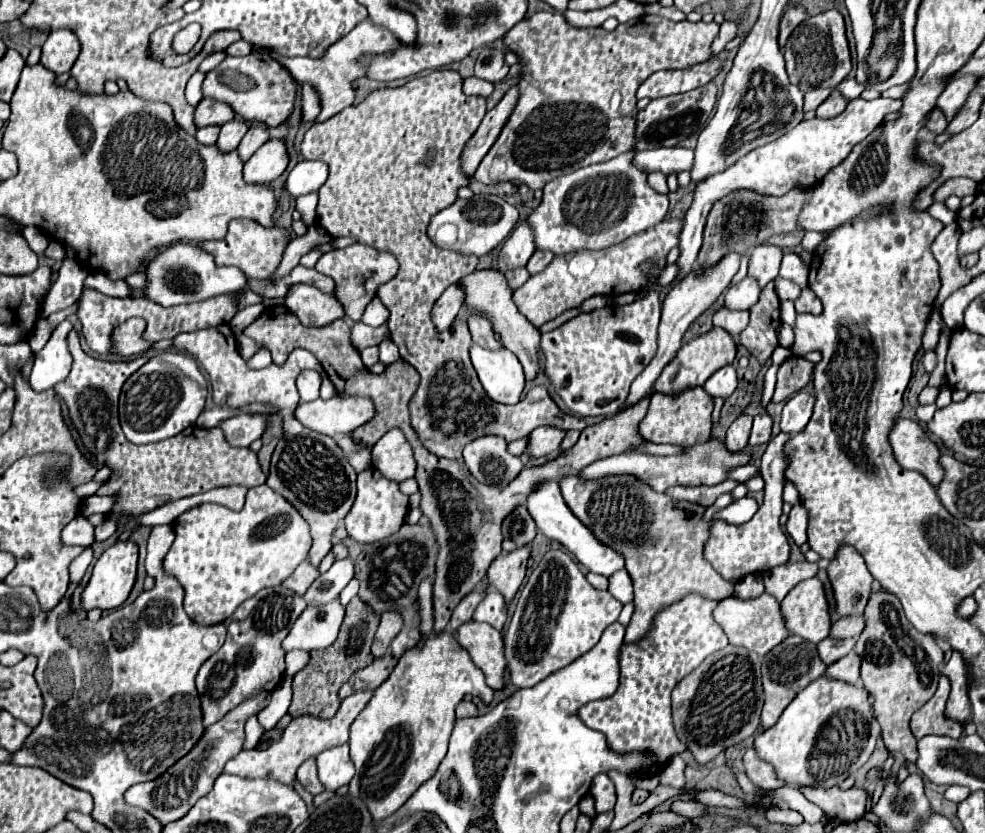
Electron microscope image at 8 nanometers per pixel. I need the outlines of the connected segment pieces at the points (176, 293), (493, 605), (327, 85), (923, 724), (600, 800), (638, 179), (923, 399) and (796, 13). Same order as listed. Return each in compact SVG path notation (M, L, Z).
M185 242L171 244L163 252L159 252L153 260L149 260L145 266L145 276L147 276L145 296L155 304L163 304L167 308L177 304L207 300L219 294L239 292L245 288L245 282L247 282L247 278L237 268L217 268L209 252L201 252L201 248Z
M493 590L489 592L481 604L477 606L475 614L473 614L473 620L475 622L487 622L491 624L493 628L497 628L499 632L505 628L505 622L507 622L507 604L505 604L505 598Z
M365 18L351 34L347 34L345 38L341 38L337 44L333 44L327 54L319 60L303 56L303 58L287 58L280 56L275 51L270 51L270 56L279 60L291 74L293 78L303 84L303 82L311 82L319 92L321 92L321 114L317 116L317 122L325 122L331 116L335 116L337 112L345 110L349 104L355 104L355 92L349 86L349 82L353 78L367 78L367 62L363 62L361 58L367 56L379 56L379 54L393 54L397 48L401 46L401 40L385 26L375 24L373 20Z
M941 676L935 696L929 700L929 704L919 708L911 718L911 732L917 740L921 740L927 734L949 736L949 738L961 736L961 726L943 716L947 696L949 696L949 680L945 676Z
M595 776L593 784L591 784L591 794L595 798L597 812L609 812L609 810L613 810L617 794L615 794L615 788L613 788L609 776Z
M625 152L607 162L591 164L551 180L543 188L543 202L531 212L529 224L535 234L537 250L567 254L573 250L601 250L619 244L621 240L659 224L667 210L669 198L649 186L647 172L633 168L633 152Z
M943 382L943 384L937 386L937 388L925 386L925 388L921 390L921 394L919 394L919 404L935 404L935 400L937 400L937 396L939 396L939 392L941 392L943 386L949 386L949 384Z
M789 8L785 14L783 14L783 18L781 18L781 26L779 26L779 44L781 44L781 48L785 46L785 42L787 42L787 38L791 36L791 32L803 22L807 18L807 14L805 14L805 10L803 8Z

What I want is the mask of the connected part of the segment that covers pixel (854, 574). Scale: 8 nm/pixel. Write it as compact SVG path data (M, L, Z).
M845 544L829 562L827 574L835 590L837 612L841 616L863 614L873 588L873 576L869 574L863 556L859 556L853 546Z

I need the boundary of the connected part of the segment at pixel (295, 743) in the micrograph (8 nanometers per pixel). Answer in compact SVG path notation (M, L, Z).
M363 690L363 692L351 694L349 698L343 700L341 708L337 710L335 718L331 718L331 720L323 720L323 718L309 716L309 714L293 718L293 722L285 728L281 740L275 742L269 750L263 750L263 752L259 752L259 750L243 750L243 752L239 752L235 758L231 758L227 762L225 772L241 776L241 778L273 778L273 780L281 780L285 784L293 784L295 772L297 772L299 782L311 794L317 796L319 792L325 790L325 786L317 778L317 764L315 764L315 758L311 758L311 756L321 754L325 748L333 748L333 746L345 744L349 740L349 726L359 716L359 712L365 708L365 704L371 700L371 696L373 696L373 690Z

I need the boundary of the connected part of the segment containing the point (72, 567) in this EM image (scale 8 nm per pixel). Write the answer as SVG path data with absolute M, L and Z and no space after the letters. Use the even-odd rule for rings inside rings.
M85 548L71 564L69 564L69 578L75 578L75 582L71 582L71 590L67 594L73 594L73 590L77 588L77 584L83 580L89 564L93 560L93 550L91 548ZM75 586L75 588L73 588Z

